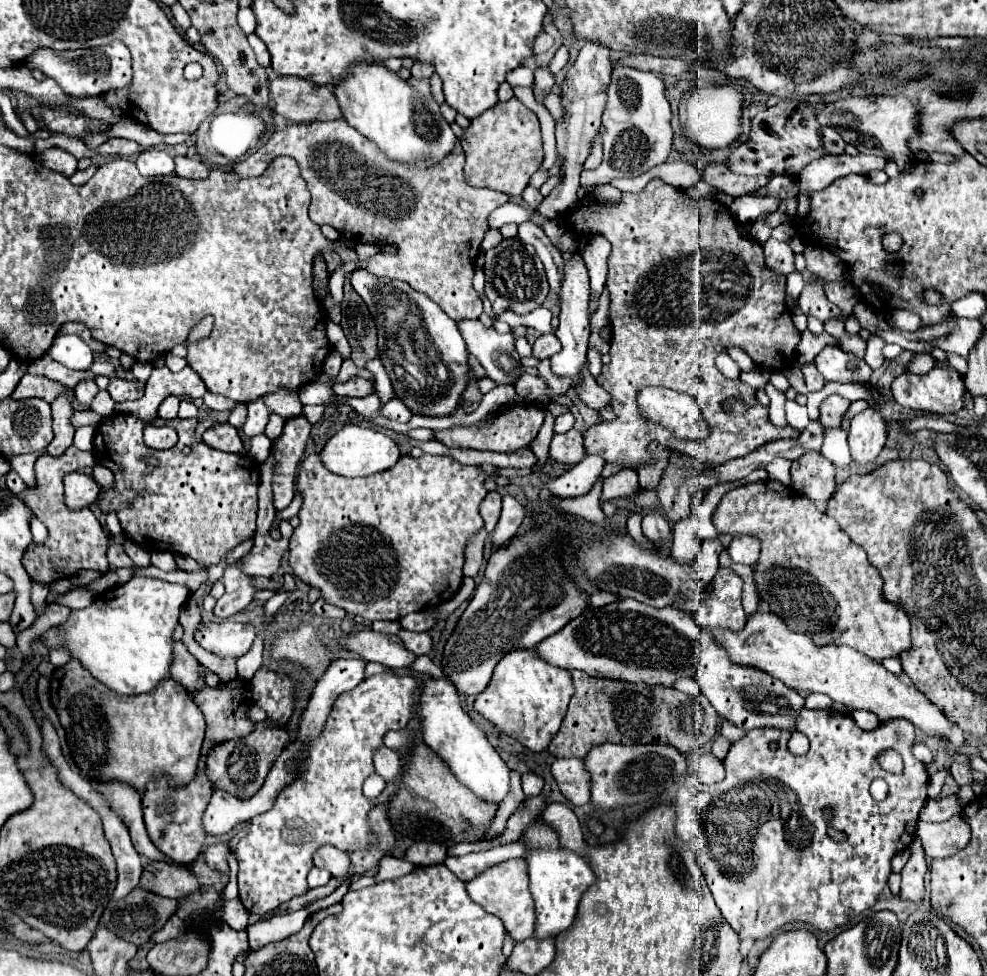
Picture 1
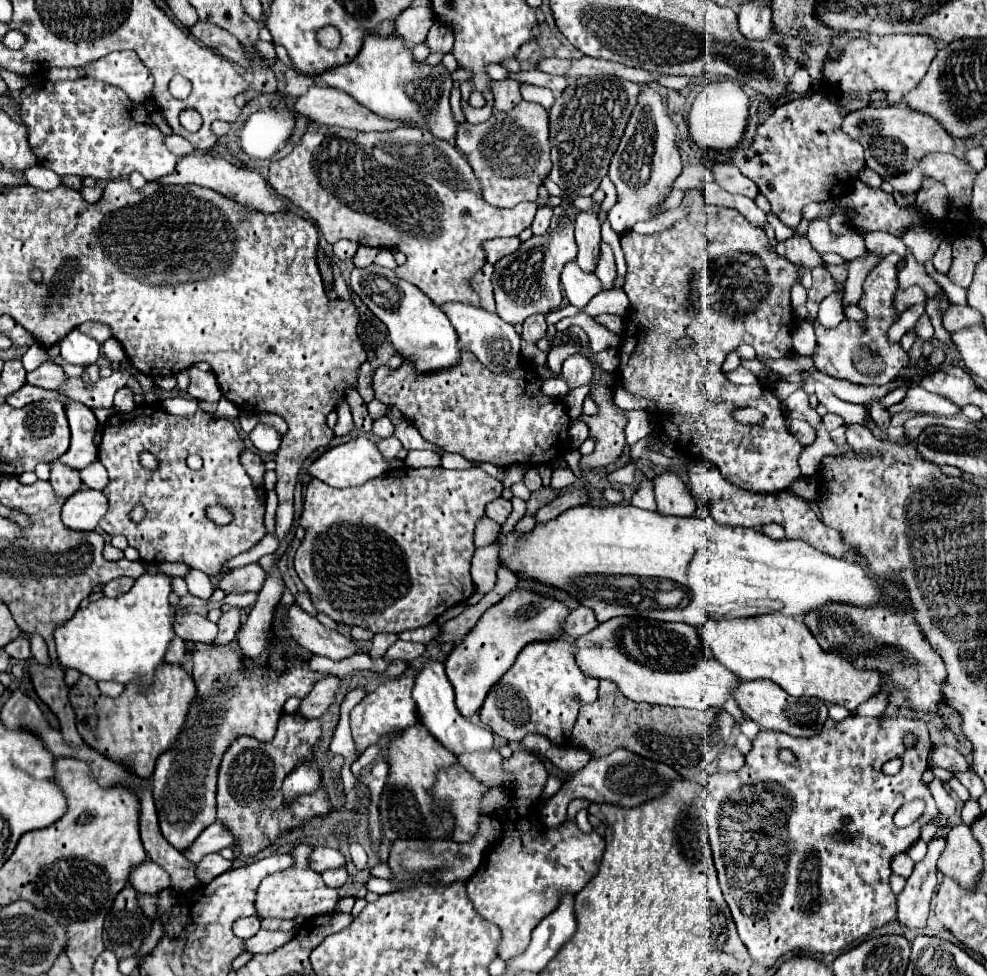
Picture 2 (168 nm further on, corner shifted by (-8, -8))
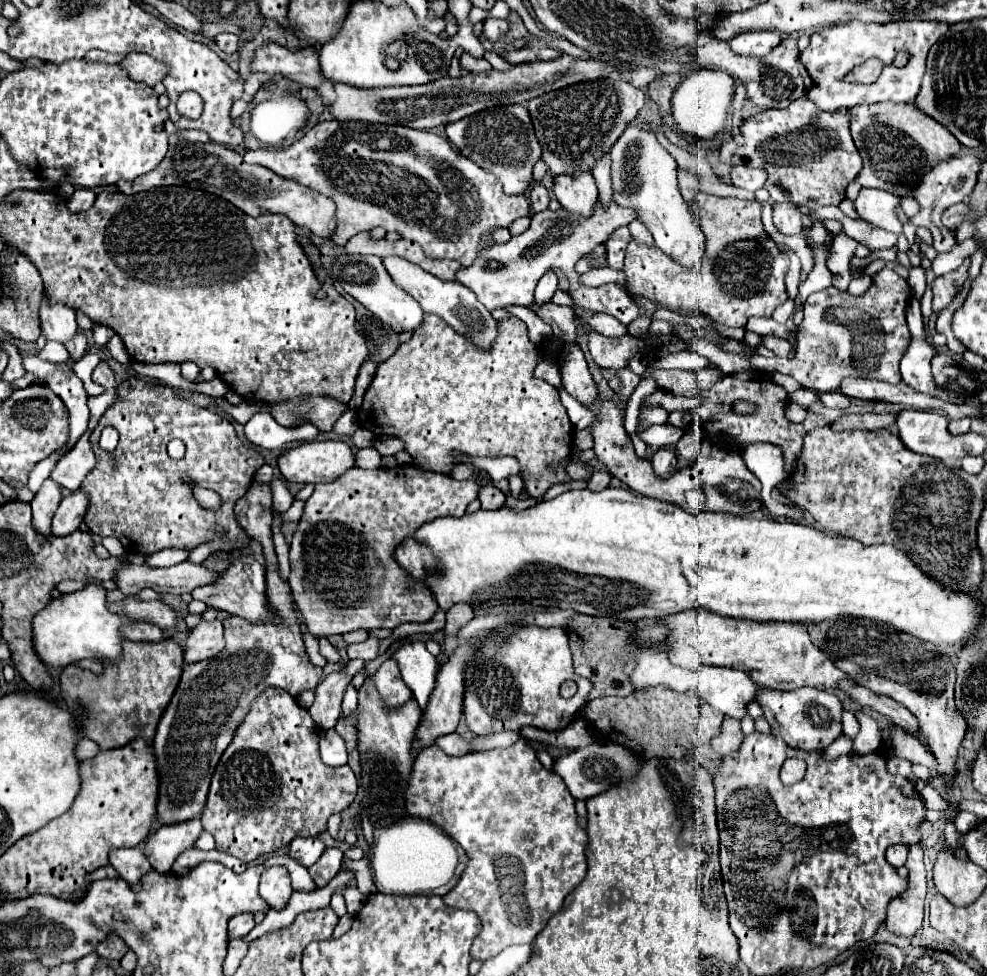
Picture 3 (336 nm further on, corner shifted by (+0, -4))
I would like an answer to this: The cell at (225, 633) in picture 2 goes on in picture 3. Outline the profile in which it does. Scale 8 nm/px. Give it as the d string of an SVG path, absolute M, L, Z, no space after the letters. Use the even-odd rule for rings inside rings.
M201 619L199 625L193 631L189 631L183 663L195 663L209 657L217 657L225 647L223 631L225 629L219 619L213 619L213 621Z

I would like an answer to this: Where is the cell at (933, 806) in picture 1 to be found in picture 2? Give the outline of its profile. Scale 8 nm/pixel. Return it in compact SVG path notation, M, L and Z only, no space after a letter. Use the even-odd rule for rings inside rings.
M943 837L931 839L927 857L915 863L913 875L907 879L905 889L897 895L897 921L909 929L925 927L927 923L933 891L937 885L937 859L943 849Z

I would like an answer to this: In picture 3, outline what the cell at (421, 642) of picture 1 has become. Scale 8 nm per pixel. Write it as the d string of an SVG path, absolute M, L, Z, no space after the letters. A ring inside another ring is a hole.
M369 637L363 643L355 643L347 647L347 655L351 659L363 659L363 661L371 661L379 655L379 639L377 637Z

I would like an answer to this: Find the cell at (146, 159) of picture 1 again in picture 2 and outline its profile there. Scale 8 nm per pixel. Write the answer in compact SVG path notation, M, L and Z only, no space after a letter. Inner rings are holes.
M81 77L75 81L41 81L27 85L21 91L19 115L23 125L27 127L27 141L31 151L37 155L39 163L57 175L77 175L91 177L95 181L111 181L111 179L127 179L133 171L139 171L147 181L157 181L163 175L175 171L177 157L167 149L165 135L151 121L151 115L143 103L135 105L121 89L107 85L103 81L91 81L89 77Z

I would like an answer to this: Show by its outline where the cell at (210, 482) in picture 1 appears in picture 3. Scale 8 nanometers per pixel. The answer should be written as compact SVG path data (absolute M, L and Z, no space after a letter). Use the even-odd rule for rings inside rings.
M133 377L123 381L117 391L119 401L101 415L91 435L97 465L81 485L91 495L87 527L99 537L117 537L127 553L141 555L153 555L163 549L191 551L217 541L231 543L237 549L247 547L251 537L237 523L233 507L247 493L253 475L263 465L263 457L243 445L231 421L175 397L167 385L145 383ZM105 427L119 431L119 445L113 453L99 447L99 435ZM171 439L181 439L187 447L185 457L179 461L167 453ZM113 459L117 461L115 471L111 467ZM193 487L219 493L223 499L221 509L201 509L193 497Z

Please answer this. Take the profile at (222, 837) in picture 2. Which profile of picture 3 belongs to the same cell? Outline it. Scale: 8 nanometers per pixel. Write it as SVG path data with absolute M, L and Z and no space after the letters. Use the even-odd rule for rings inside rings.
M191 819L177 825L161 825L149 835L143 851L147 853L153 869L157 873L169 873L175 859L195 847L195 841L203 833L203 825L199 819Z

